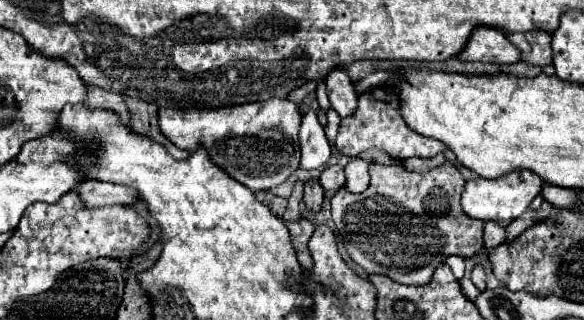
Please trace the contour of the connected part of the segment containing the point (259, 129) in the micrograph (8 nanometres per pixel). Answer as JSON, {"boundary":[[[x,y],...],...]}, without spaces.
{"boundary":[[[269,98],[265,102],[253,102],[253,104],[239,104],[239,106],[225,106],[217,110],[181,110],[181,108],[159,108],[159,130],[163,136],[167,136],[177,148],[181,150],[197,150],[199,146],[207,150],[213,164],[217,164],[221,170],[225,170],[231,178],[247,186],[251,192],[257,190],[271,190],[285,182],[291,172],[299,168],[299,140],[297,132],[301,126],[301,114],[297,104],[293,104],[287,98]]]}

